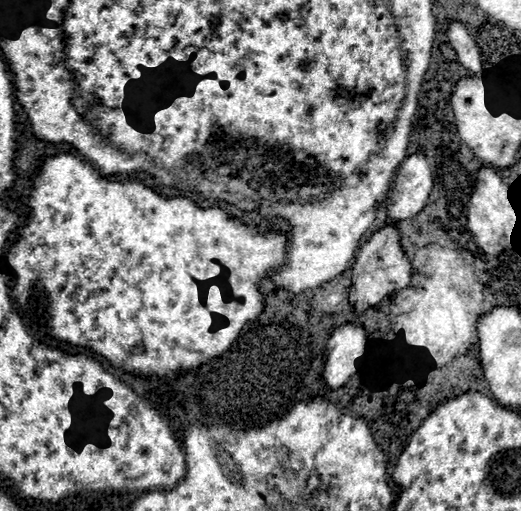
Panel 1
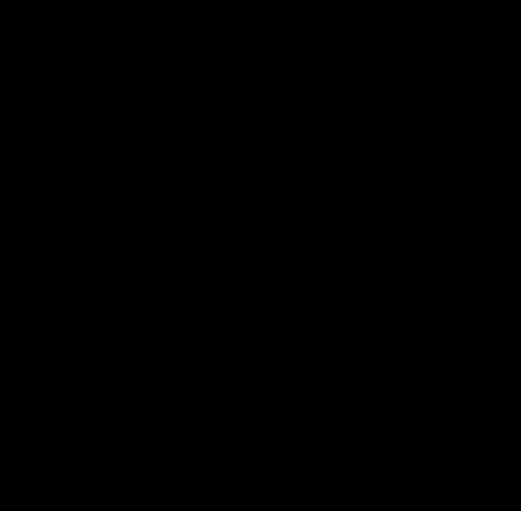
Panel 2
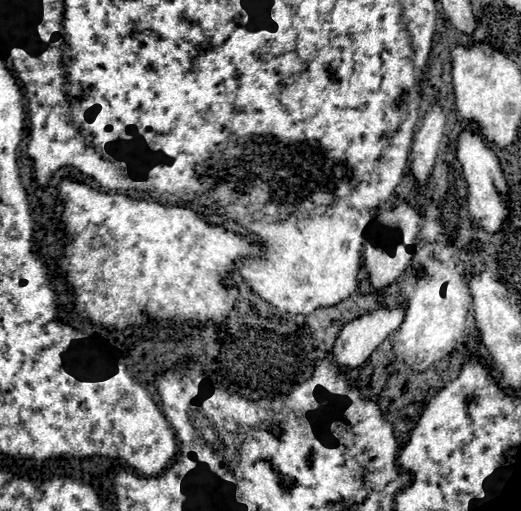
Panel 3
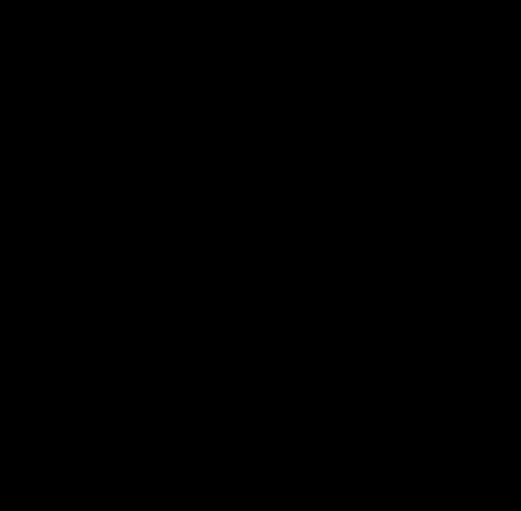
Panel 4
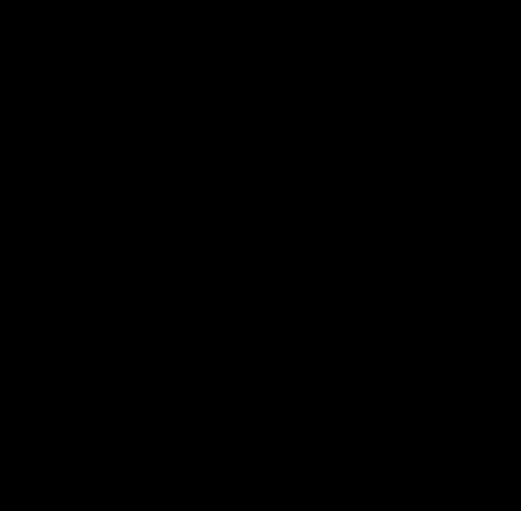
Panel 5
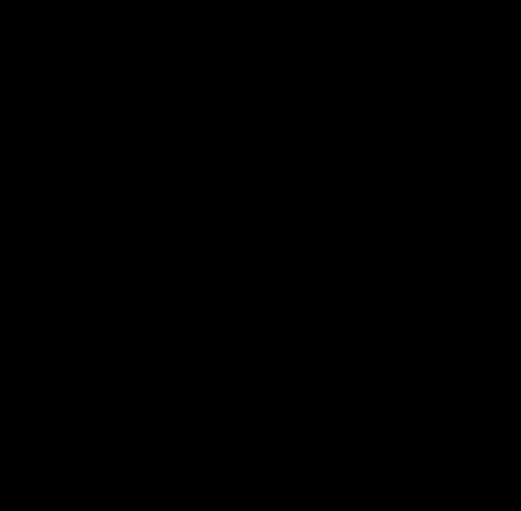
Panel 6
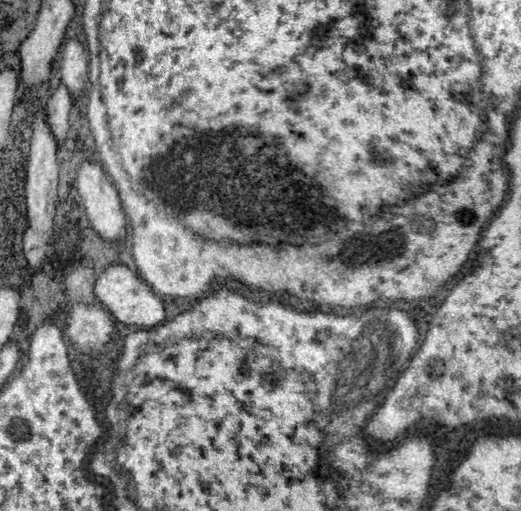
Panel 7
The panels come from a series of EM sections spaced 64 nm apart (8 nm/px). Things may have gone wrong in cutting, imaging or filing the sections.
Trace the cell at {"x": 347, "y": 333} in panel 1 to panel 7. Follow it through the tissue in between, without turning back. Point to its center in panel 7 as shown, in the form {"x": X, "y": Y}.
{"x": 130, "y": 301}

